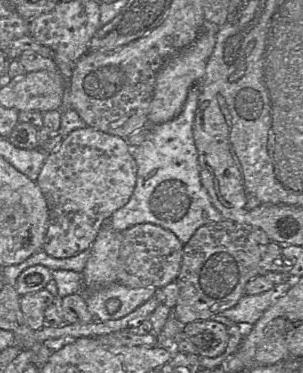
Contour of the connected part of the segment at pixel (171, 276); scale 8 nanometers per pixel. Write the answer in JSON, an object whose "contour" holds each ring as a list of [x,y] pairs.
{"contour":[[[152,223],[134,225],[121,232],[118,259],[118,283],[130,288],[161,288],[177,279],[180,273],[183,246],[168,229]]]}

